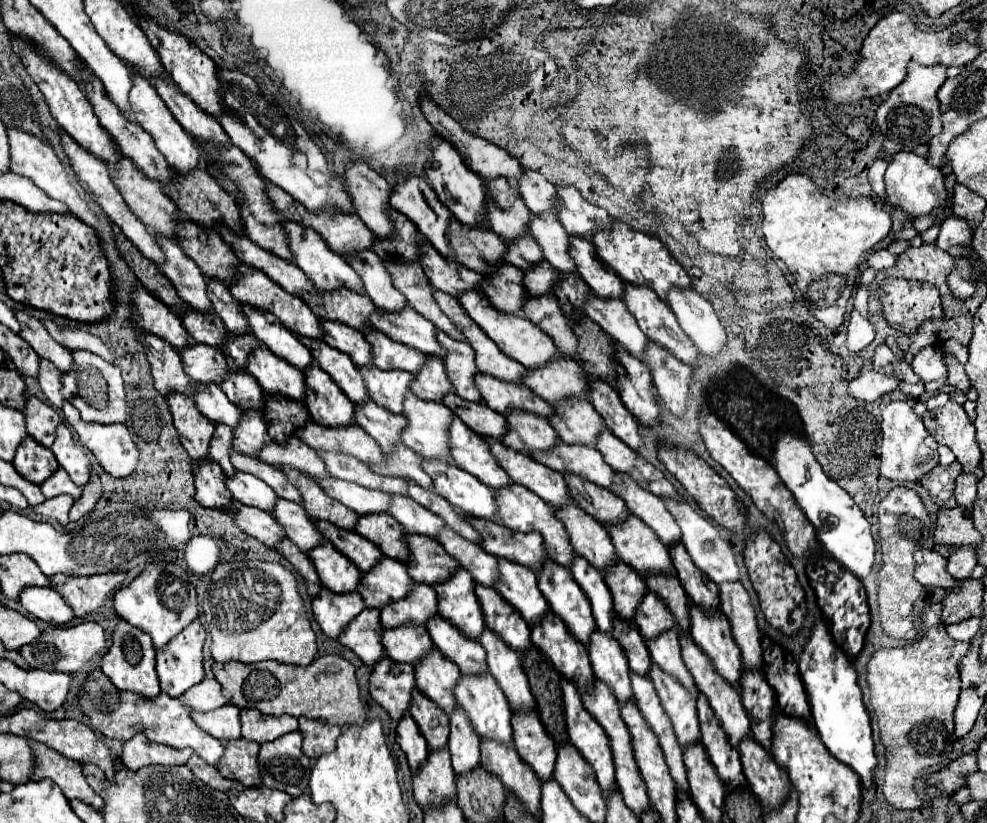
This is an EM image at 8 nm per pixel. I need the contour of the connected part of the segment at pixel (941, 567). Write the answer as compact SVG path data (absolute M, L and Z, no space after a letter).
M919 549L915 553L915 577L921 585L933 585L933 587L943 587L943 589L955 589L957 583L955 579L947 573L945 563L947 559L941 557L937 551L931 549Z

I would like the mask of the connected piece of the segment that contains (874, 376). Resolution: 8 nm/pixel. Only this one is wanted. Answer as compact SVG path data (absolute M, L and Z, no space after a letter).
M867 371L849 383L847 393L859 401L875 401L881 395L895 391L897 385L899 385L899 379L895 377L887 377L877 371Z

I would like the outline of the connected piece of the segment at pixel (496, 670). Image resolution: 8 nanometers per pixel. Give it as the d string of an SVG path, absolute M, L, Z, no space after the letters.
M485 629L481 633L479 643L487 651L489 673L497 679L511 709L517 709L517 711L533 709L535 701L531 697L531 689L527 685L527 677L519 661L519 653L507 647L505 641L499 641L499 637L491 629Z

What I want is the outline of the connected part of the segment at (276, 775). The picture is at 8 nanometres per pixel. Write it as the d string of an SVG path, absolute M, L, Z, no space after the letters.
M291 731L261 745L259 769L265 787L281 789L291 797L307 793L311 759L301 751L301 741L301 733Z

